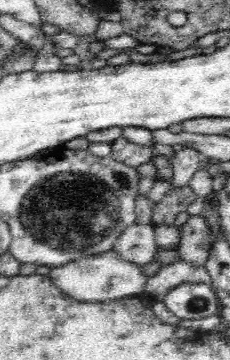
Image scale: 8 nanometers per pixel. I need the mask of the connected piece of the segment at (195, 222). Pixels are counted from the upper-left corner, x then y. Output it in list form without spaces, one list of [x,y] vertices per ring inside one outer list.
[[[204,213],[190,217],[180,227],[178,246],[178,261],[188,263],[193,267],[203,267],[207,261],[214,233],[210,230]]]

